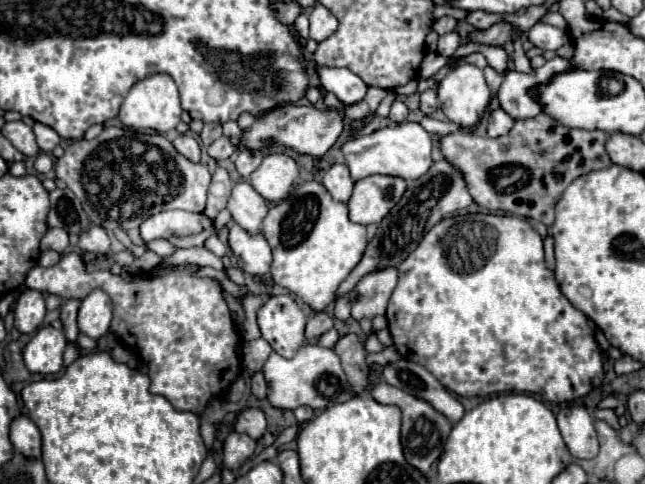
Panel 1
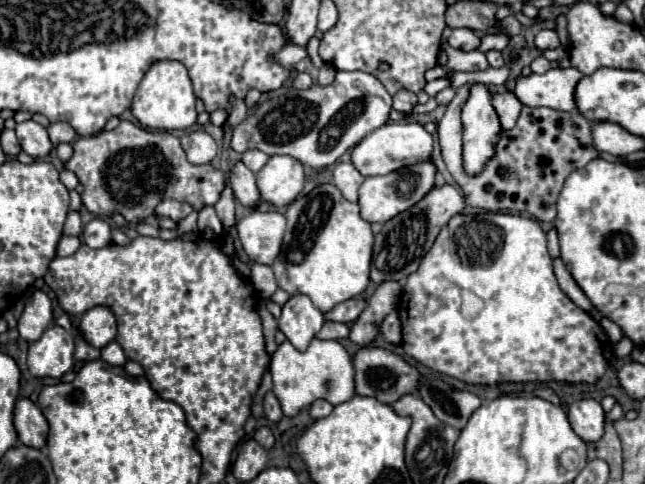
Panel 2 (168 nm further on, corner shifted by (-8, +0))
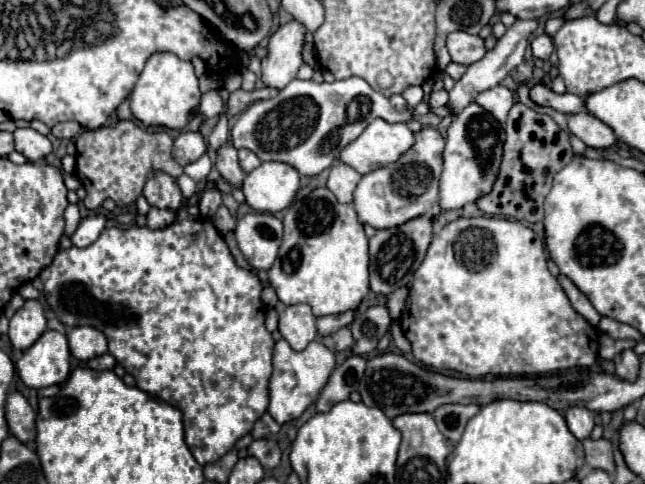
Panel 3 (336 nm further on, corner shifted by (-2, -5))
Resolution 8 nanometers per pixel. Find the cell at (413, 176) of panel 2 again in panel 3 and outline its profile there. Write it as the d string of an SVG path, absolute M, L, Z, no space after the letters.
M424 128L416 134L416 144L408 150L396 164L378 168L358 182L354 190L354 208L358 212L360 224L370 224L372 228L394 228L416 216L430 212L432 204L438 200L438 180L442 174L442 152L444 138L434 128Z

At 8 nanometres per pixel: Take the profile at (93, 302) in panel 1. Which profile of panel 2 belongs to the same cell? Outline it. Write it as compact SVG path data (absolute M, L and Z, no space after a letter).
M94 307L82 315L78 329L90 345L102 349L116 337L116 317L106 307Z

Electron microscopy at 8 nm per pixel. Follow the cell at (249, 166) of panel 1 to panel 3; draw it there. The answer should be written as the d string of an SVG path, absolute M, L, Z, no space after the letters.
M246 148L238 150L238 158L240 158L240 166L244 172L252 172L256 166L260 166L260 158Z

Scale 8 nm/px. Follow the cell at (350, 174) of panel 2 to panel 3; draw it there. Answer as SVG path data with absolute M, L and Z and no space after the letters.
M340 162L340 164L330 168L330 176L328 176L328 184L326 186L340 202L350 204L358 182L360 182L360 174L356 170L352 170L350 166Z

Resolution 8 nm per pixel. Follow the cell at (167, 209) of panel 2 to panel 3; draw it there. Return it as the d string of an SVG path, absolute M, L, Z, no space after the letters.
M154 174L148 178L144 186L144 198L148 200L150 206L156 206L160 210L172 210L172 212L178 212L184 204L176 180L166 174Z

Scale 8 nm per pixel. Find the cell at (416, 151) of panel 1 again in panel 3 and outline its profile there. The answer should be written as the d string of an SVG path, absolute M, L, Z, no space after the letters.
M374 120L360 138L350 142L340 160L360 174L398 162L414 146L414 132L406 124L386 124Z

